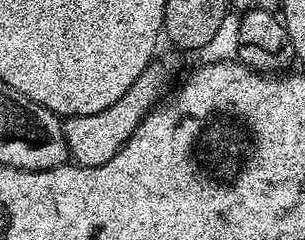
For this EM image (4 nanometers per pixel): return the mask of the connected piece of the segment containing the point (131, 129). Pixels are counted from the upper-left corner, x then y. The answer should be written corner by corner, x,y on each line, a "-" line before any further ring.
155,59
140,75
140,79
136,79
136,83
132,83
132,87
128,87
128,91
124,91
124,95
120,95
116,103
112,103
112,107
104,107
104,111
96,111
96,115
65,118
62,130
69,160
84,167
100,167
100,163
108,163
108,159
112,159
112,155
120,151
125,141
133,137
138,124
167,96
171,88
169,85
169,67
161,59

